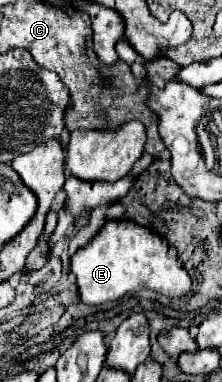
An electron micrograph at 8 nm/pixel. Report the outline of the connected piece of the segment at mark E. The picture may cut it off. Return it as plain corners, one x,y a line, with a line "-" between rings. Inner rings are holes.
106,220
102,228
96,232
96,236
86,246
78,248
76,254
72,254
72,274
76,276
78,292
84,304
114,302
126,292
136,292
136,290
154,290
170,298
182,298
190,292
190,284
192,284
184,266
176,258
168,256
168,244
148,226
140,226
130,220

